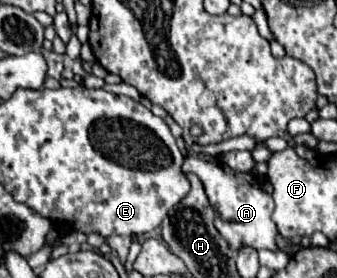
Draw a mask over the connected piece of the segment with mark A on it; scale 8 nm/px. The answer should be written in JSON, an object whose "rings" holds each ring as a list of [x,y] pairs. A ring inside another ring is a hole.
{"rings":[[[194,155],[184,159],[182,171],[194,173],[202,181],[206,195],[210,199],[210,205],[218,217],[218,221],[214,225],[222,233],[222,237],[230,243],[232,249],[240,249],[242,245],[250,245],[254,249],[278,251],[278,247],[276,247],[278,229],[272,221],[274,201],[272,201],[272,195],[268,195],[254,177],[250,177],[246,173],[232,171],[224,163],[210,163],[210,161],[204,161],[204,159],[194,157]]]}

